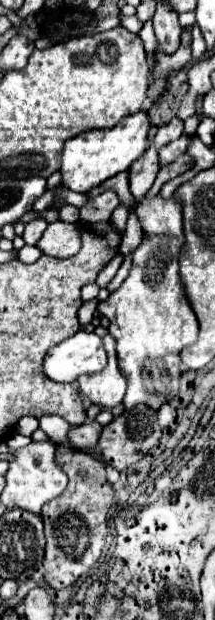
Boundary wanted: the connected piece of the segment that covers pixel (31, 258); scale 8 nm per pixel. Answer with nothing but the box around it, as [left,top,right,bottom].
[19,245,41,263]

